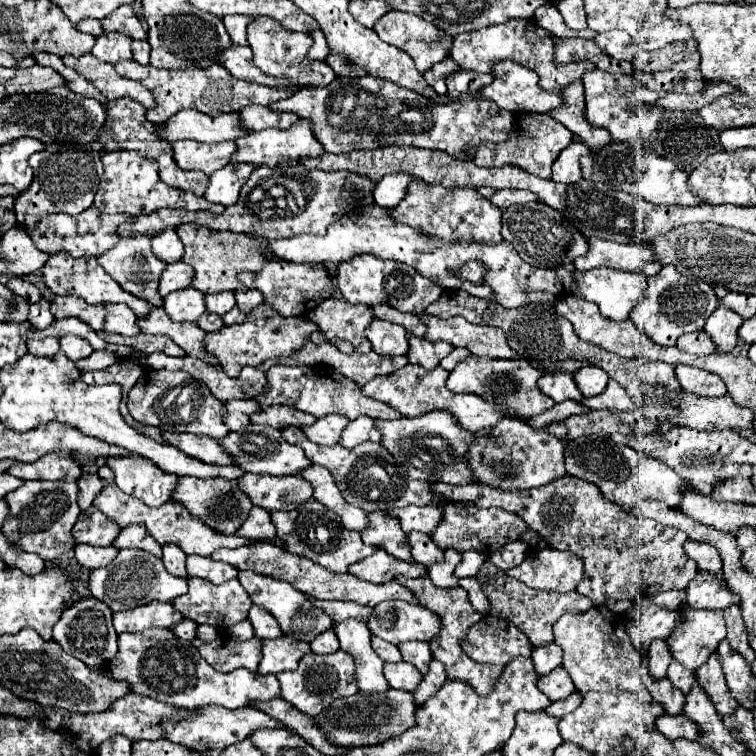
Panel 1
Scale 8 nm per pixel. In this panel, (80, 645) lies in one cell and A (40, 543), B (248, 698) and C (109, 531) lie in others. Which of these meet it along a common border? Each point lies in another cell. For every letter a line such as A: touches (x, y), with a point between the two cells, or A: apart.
A: apart
B: touches (116, 652)
C: apart

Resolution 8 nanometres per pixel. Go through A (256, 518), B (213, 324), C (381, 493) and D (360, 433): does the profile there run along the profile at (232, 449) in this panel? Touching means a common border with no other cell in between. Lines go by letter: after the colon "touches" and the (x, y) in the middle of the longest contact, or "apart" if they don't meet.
A: apart
B: apart
C: touches (296, 445)
D: apart

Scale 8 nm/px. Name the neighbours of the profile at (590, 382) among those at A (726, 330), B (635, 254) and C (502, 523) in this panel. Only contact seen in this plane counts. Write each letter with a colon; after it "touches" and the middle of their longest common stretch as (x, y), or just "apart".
A: apart
B: apart
C: apart

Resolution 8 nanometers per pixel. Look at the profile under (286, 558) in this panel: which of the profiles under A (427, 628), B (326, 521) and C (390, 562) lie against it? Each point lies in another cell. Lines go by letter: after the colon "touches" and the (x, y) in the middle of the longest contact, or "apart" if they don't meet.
A: touches (396, 599)
B: touches (314, 561)
C: touches (367, 580)

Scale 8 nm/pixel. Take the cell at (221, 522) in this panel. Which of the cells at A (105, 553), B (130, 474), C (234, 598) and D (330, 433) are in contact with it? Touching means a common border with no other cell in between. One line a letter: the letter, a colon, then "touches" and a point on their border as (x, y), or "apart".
A: apart
B: touches (175, 488)
C: apart
D: apart

